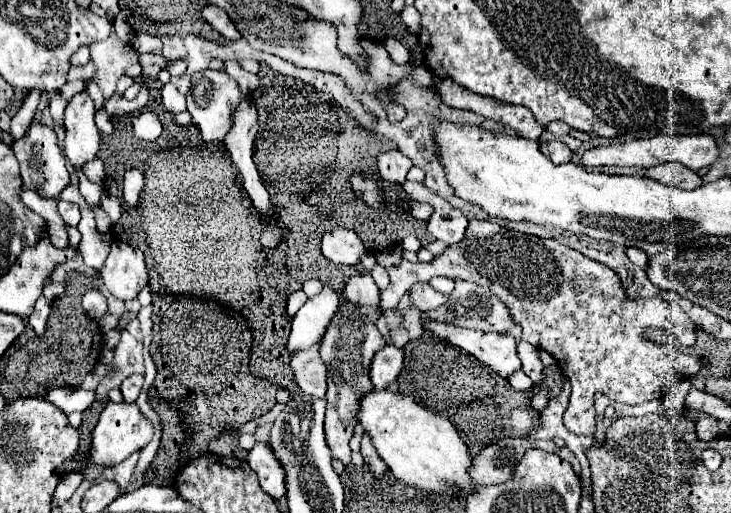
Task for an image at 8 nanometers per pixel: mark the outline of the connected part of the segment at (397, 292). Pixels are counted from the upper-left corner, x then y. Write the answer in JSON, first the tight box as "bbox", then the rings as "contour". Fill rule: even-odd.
{"bbox":[381,220,697,444],"contour":[[[471,220],[469,222],[469,226],[467,226],[467,230],[465,230],[465,238],[461,240],[461,242],[457,242],[457,244],[451,244],[449,248],[445,248],[443,250],[443,254],[439,254],[437,258],[433,258],[429,264],[421,264],[421,262],[415,262],[415,264],[411,264],[411,262],[407,262],[407,260],[403,260],[397,268],[391,268],[389,270],[389,278],[391,278],[391,282],[389,282],[389,286],[385,288],[385,290],[381,290],[381,310],[385,312],[385,310],[389,310],[389,308],[395,308],[397,304],[399,304],[399,300],[401,300],[401,296],[413,286],[413,284],[417,284],[417,282],[429,282],[433,276],[445,276],[445,278],[451,278],[451,280],[467,280],[467,282],[475,282],[475,284],[481,284],[481,286],[487,286],[495,296],[499,296],[505,304],[507,304],[507,308],[511,310],[511,314],[515,316],[515,322],[517,324],[521,324],[521,328],[523,328],[523,334],[521,334],[521,340],[525,340],[525,342],[529,342],[529,344],[533,344],[533,346],[537,346],[537,348],[541,348],[541,350],[545,350],[545,352],[549,352],[555,360],[557,360],[557,364],[561,366],[561,370],[563,370],[563,374],[571,380],[571,388],[573,388],[573,392],[571,392],[571,402],[569,402],[569,408],[565,410],[565,414],[563,414],[563,424],[571,430],[571,432],[575,432],[575,434],[579,434],[579,436],[591,436],[593,440],[595,440],[595,444],[597,444],[597,438],[595,438],[595,416],[591,416],[593,414],[593,396],[597,394],[597,392],[603,392],[603,394],[607,394],[609,398],[613,398],[613,400],[621,400],[621,402],[627,402],[627,404],[641,404],[641,402],[649,402],[649,400],[659,400],[659,410],[661,405],[661,399],[669,390],[671,390],[671,386],[673,386],[673,380],[675,382],[681,382],[681,380],[685,380],[685,378],[689,378],[691,374],[693,374],[693,362],[697,360],[695,356],[691,356],[691,354],[687,354],[687,350],[689,350],[689,346],[693,346],[695,344],[695,324],[689,320],[689,316],[675,304],[675,302],[667,302],[667,300],[663,300],[663,298],[643,298],[643,300],[629,300],[627,296],[625,296],[625,292],[623,292],[623,288],[621,288],[621,284],[619,284],[619,278],[615,276],[615,272],[613,270],[609,270],[607,266],[601,266],[599,262],[595,262],[595,260],[589,260],[589,258],[585,258],[583,254],[579,254],[579,252],[575,252],[575,250],[571,250],[571,248],[567,248],[567,246],[563,246],[563,244],[559,244],[557,240],[551,240],[551,238],[537,238],[537,236],[529,236],[529,234],[521,234],[521,232],[513,232],[513,230],[507,230],[507,228],[503,228],[503,226],[499,226],[499,224],[495,224],[495,222],[489,222],[489,220]],[[667,336],[669,338],[673,338],[673,346],[671,344],[667,344]]]}

